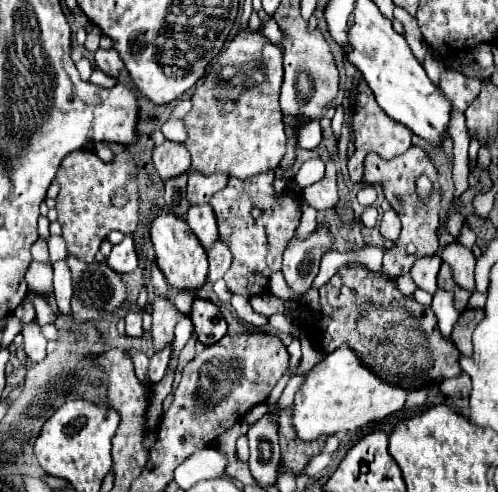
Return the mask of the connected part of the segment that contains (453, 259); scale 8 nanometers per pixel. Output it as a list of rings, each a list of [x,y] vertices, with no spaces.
[[[451,243],[443,249],[441,259],[451,267],[453,279],[459,287],[467,291],[475,291],[475,255],[463,247],[461,243]]]

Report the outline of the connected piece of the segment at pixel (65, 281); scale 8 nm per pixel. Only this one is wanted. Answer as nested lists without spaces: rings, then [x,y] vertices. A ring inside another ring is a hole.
[[[55,269],[55,299],[57,299],[57,307],[63,315],[71,315],[71,307],[69,307],[69,301],[71,301],[71,295],[73,295],[73,287],[71,287],[71,271],[69,275],[57,275],[57,269]]]

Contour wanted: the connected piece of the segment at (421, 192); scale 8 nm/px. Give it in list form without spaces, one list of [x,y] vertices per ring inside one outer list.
[[[421,175],[419,181],[417,181],[417,195],[419,195],[423,201],[427,201],[427,199],[431,197],[431,193],[433,193],[433,183],[429,181],[427,175]]]

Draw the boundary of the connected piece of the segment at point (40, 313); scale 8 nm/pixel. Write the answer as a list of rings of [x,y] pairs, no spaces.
[[[35,297],[32,300],[32,304],[36,311],[36,320],[40,326],[46,324],[52,324],[56,320],[55,313],[50,309],[47,303],[45,303],[39,297]]]

